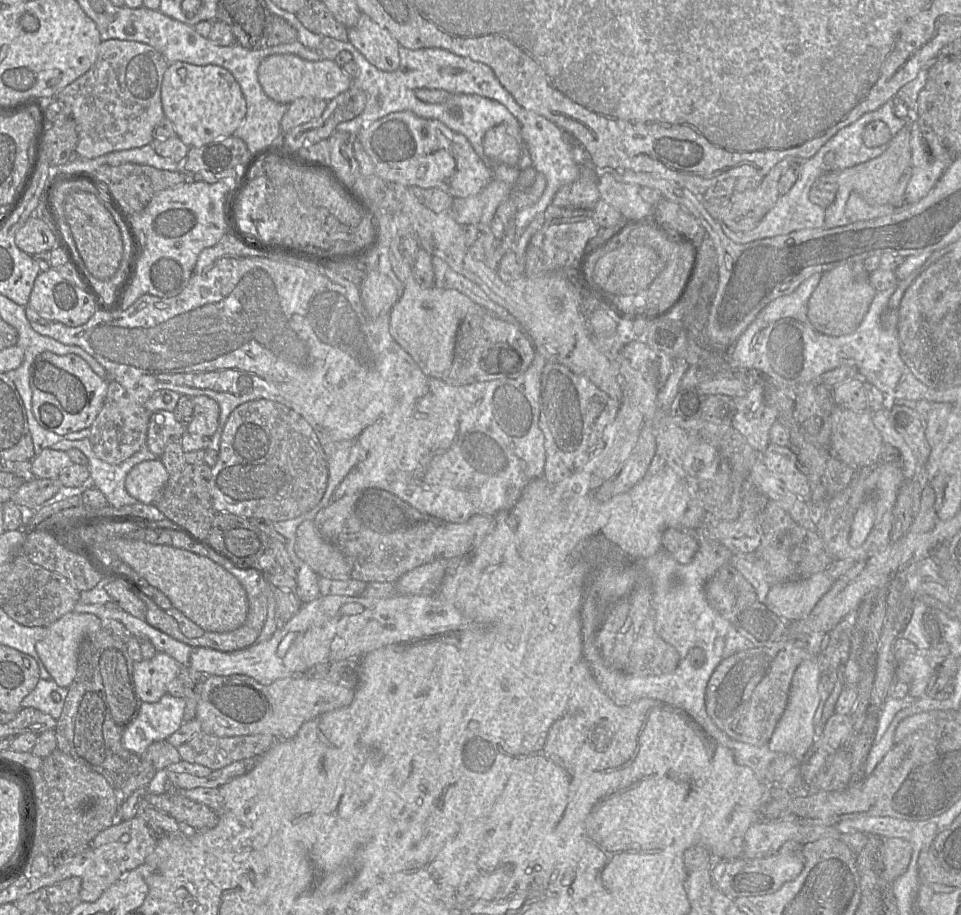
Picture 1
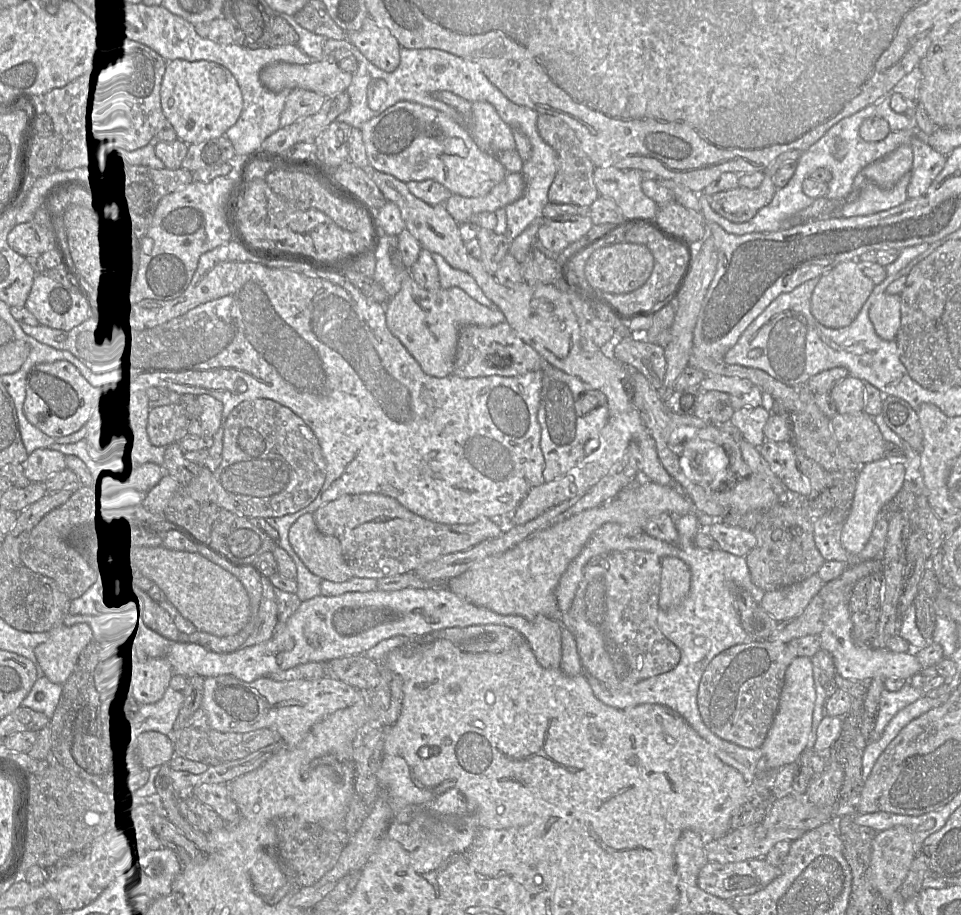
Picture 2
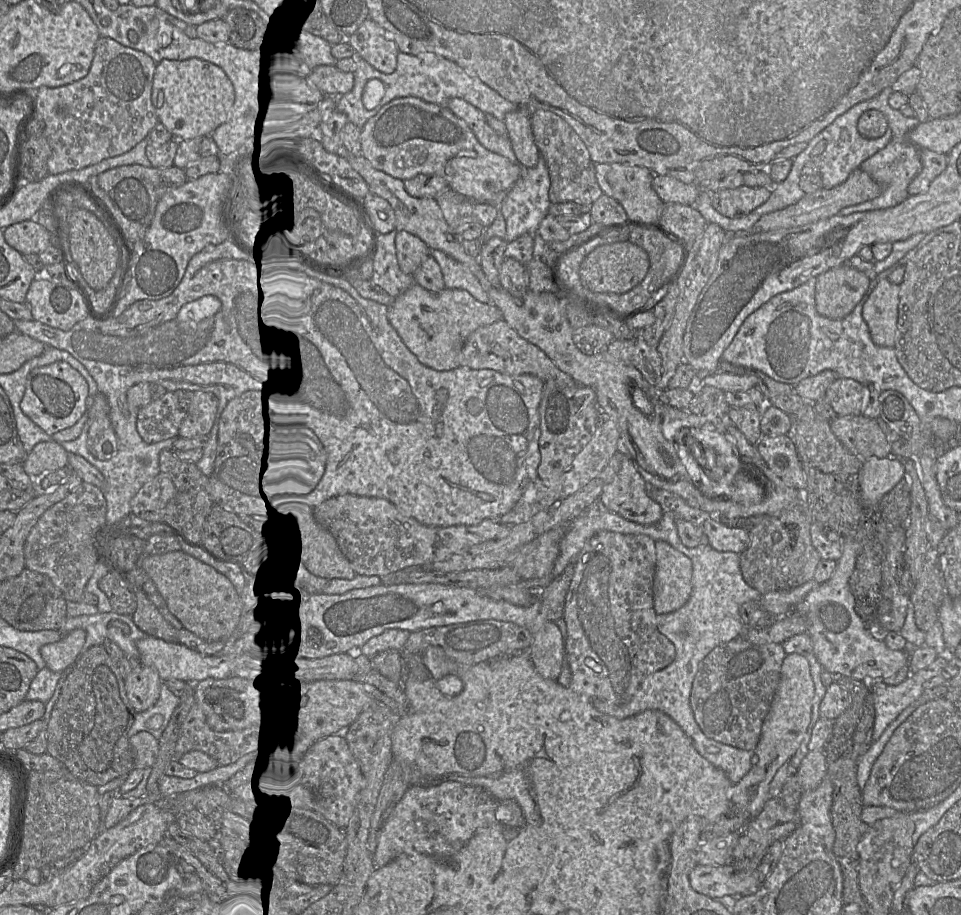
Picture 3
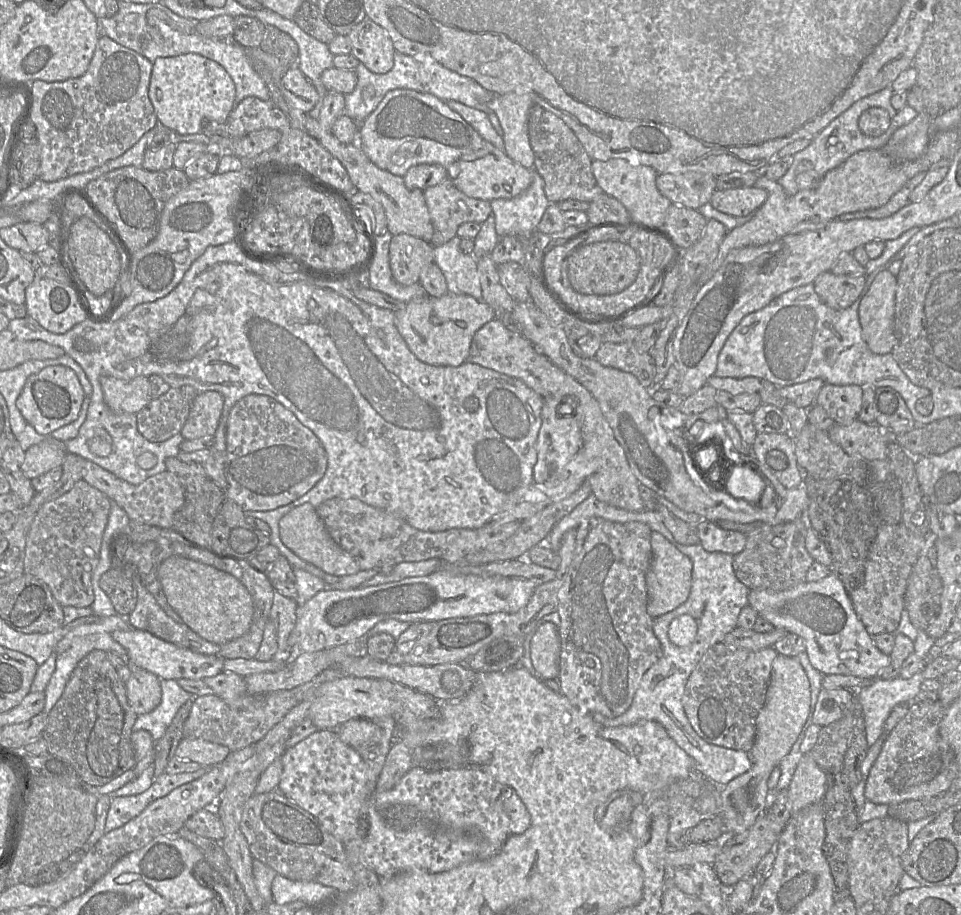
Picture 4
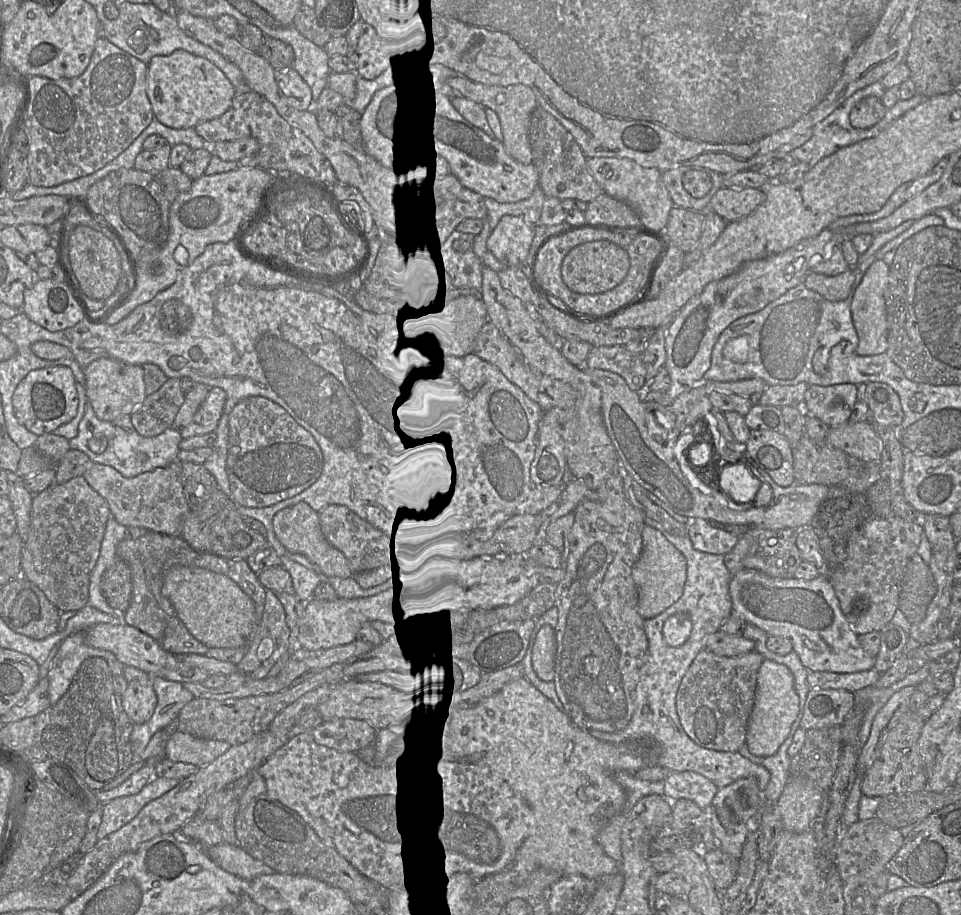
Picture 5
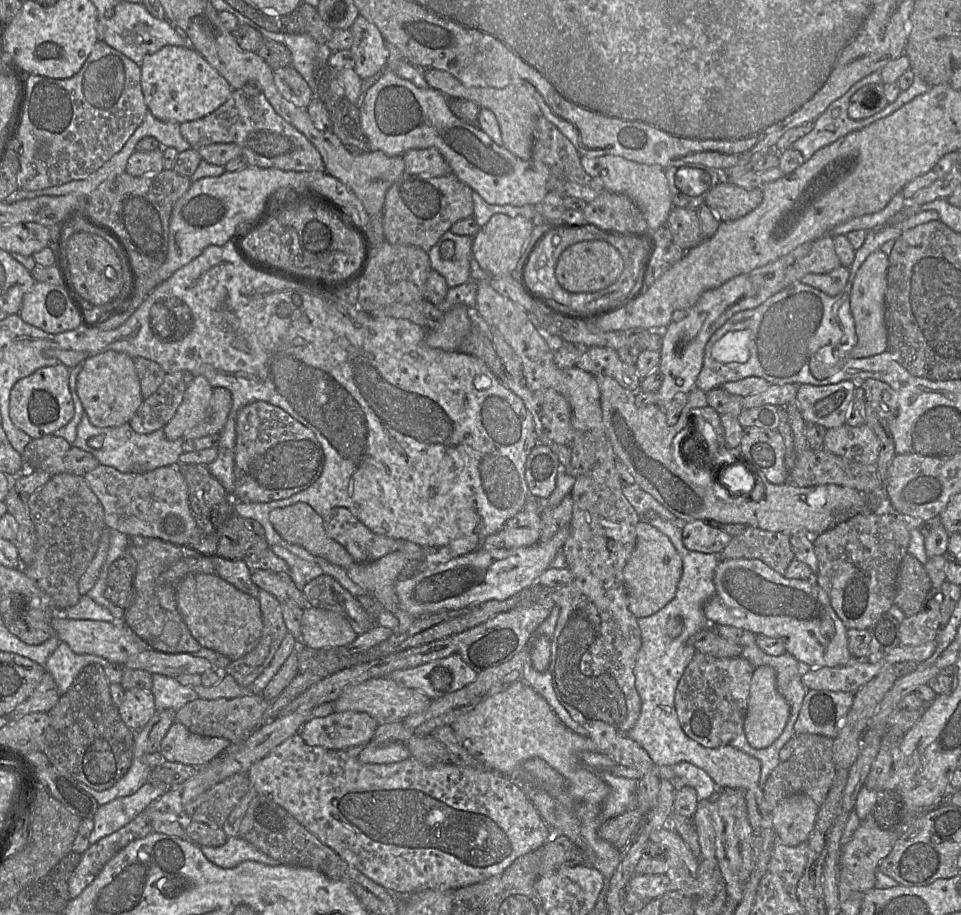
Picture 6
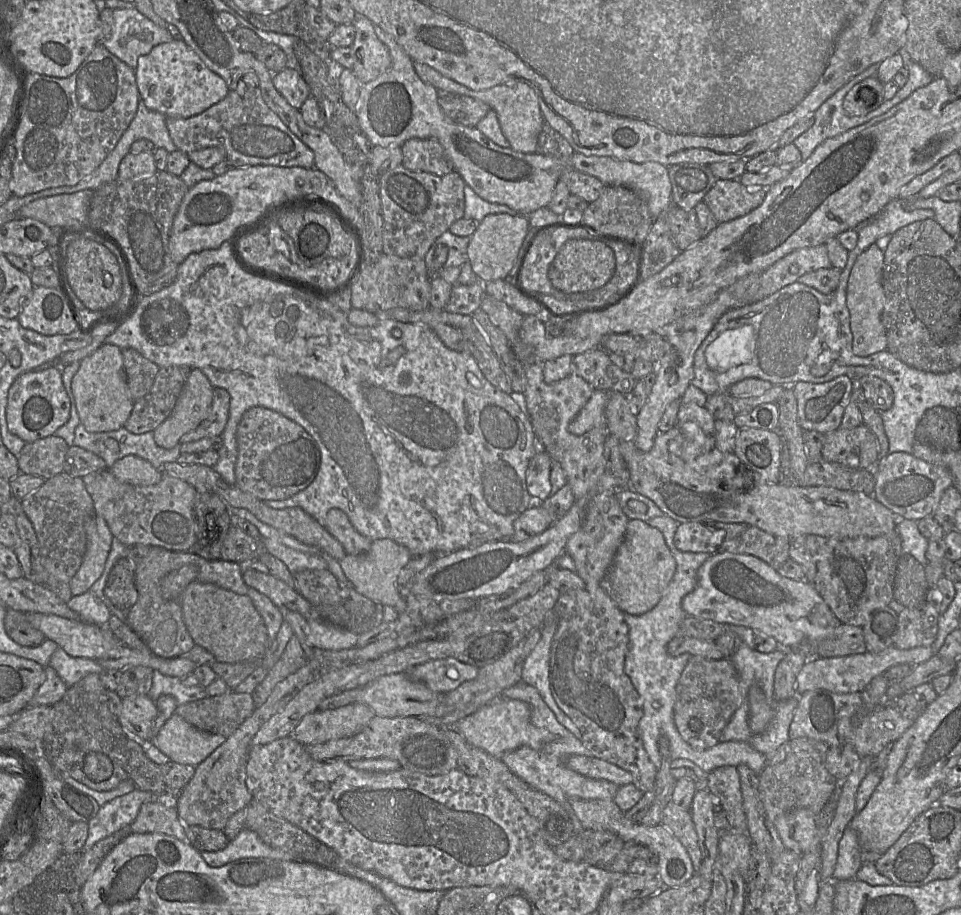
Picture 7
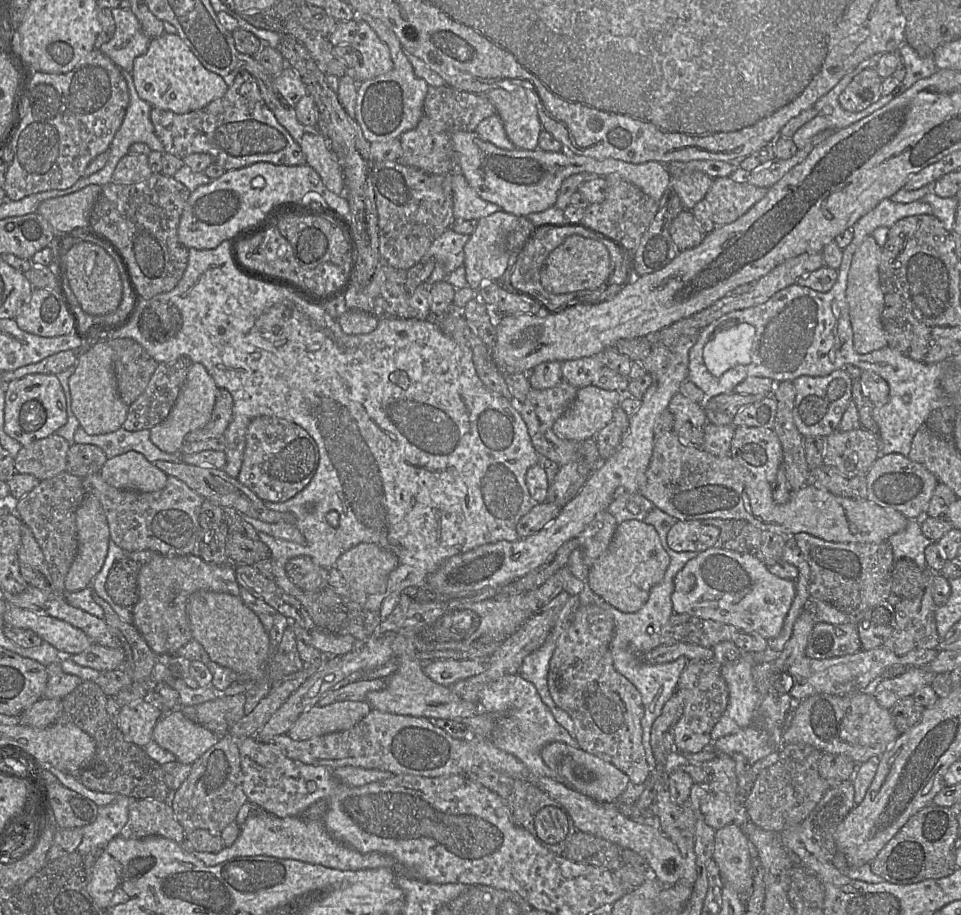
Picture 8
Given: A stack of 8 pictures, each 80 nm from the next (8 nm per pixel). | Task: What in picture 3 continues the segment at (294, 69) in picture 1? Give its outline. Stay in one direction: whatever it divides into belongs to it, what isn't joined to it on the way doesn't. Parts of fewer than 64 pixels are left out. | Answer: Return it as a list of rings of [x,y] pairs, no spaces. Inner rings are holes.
[[[321,65],[304,71],[304,79],[324,96],[339,97],[354,86],[352,72],[343,72],[334,65]]]

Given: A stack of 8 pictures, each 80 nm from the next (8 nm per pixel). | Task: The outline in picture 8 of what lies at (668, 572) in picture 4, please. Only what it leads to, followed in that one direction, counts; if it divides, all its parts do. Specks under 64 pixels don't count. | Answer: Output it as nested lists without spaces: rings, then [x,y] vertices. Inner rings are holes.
[[[627,520],[617,526],[608,549],[589,569],[588,584],[596,595],[617,610],[635,613],[647,602],[651,588],[663,579],[669,564],[670,557],[654,526]]]

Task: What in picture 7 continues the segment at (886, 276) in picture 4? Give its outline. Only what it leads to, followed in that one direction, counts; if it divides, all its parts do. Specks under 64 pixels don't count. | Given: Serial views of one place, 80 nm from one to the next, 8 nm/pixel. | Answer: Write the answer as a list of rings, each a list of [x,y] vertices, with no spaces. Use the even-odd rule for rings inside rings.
[[[876,243],[871,244],[855,260],[847,285],[847,307],[853,335],[852,351],[857,356],[870,356],[887,350],[887,336],[882,323],[884,252]]]

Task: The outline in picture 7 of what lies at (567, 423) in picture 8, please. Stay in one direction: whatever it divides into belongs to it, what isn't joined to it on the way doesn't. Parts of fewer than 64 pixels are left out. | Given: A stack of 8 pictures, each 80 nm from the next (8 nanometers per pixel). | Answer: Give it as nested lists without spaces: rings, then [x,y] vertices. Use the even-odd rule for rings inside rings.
[[[594,390],[586,405],[569,423],[568,431],[574,435],[583,435],[596,427],[606,427],[605,408],[609,393]]]

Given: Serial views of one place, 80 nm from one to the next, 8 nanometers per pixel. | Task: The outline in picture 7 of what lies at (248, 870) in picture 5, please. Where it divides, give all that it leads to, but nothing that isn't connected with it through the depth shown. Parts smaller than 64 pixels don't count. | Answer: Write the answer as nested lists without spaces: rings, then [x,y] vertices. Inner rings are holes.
[[[244,827],[228,845],[219,851],[200,852],[202,858],[211,867],[221,867],[243,858],[269,858],[282,861],[294,861],[287,852],[265,844],[257,833]]]

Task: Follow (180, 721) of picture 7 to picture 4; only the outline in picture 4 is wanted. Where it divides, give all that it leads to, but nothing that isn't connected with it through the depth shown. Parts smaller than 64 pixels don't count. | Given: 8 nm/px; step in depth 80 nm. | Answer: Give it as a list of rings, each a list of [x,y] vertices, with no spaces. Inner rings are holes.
[[[183,738],[176,748],[174,757],[199,763],[201,766],[214,766],[229,755],[228,747],[203,739]]]

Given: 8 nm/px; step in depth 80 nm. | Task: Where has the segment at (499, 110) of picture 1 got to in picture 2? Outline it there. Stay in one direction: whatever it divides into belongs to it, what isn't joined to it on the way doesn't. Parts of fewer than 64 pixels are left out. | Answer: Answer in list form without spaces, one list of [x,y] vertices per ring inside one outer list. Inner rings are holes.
[[[488,102],[471,105],[470,135],[483,152],[496,155],[505,150],[515,150],[513,129],[505,123]]]

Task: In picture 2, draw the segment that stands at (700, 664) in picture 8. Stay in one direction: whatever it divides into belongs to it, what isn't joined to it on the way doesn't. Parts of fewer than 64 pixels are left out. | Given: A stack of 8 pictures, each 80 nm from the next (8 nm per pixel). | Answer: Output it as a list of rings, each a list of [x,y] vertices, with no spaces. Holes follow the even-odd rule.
[[[753,640],[716,655],[704,671],[697,694],[705,725],[718,737],[739,746],[761,748],[773,723],[785,673],[797,653],[788,643]]]

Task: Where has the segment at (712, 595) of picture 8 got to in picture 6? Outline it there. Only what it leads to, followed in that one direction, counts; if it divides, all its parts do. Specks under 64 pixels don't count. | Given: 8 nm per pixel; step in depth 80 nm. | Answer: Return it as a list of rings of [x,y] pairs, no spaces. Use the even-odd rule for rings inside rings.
[[[758,559],[721,560],[713,582],[715,594],[703,607],[704,615],[712,625],[731,625],[755,634],[781,640],[786,652],[795,657],[803,668],[843,666],[853,660],[848,649],[847,627],[831,606],[827,593],[812,579],[788,579]]]

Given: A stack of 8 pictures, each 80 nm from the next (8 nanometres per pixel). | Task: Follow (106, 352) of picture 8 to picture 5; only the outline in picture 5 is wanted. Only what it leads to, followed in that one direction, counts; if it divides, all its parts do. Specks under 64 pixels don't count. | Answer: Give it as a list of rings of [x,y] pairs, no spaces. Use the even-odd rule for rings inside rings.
[[[99,358],[84,368],[84,376],[87,399],[100,420],[110,422],[131,415],[146,398],[142,366]]]

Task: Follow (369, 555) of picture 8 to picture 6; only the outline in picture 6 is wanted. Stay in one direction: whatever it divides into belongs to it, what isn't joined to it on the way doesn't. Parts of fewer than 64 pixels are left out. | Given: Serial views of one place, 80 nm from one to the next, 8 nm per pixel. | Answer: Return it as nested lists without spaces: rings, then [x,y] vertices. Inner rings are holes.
[[[393,552],[372,562],[354,562],[346,569],[354,583],[366,590],[382,604],[384,609],[398,618],[398,633],[405,633],[416,618],[401,608],[395,591],[400,573],[408,562],[409,560],[401,552]]]

